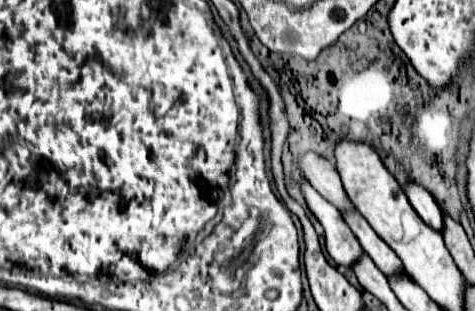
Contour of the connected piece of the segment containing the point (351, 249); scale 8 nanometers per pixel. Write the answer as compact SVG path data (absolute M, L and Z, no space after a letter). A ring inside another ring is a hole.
M306 179L302 181L300 191L302 191L302 197L306 199L308 209L324 227L324 239L326 239L328 255L338 265L350 267L356 261L356 257L362 255L362 247L356 241L354 233L344 223L340 211L330 201L320 197L320 193L316 193L316 189Z

